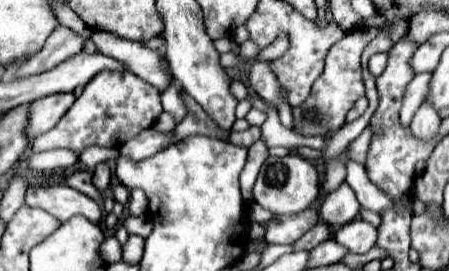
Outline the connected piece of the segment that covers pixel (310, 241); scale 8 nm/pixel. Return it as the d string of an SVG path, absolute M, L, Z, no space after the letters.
M319 221L313 229L309 229L303 237L299 237L293 243L293 249L295 251L311 251L313 247L317 247L319 243L323 243L327 239L329 239L329 227L323 221Z

